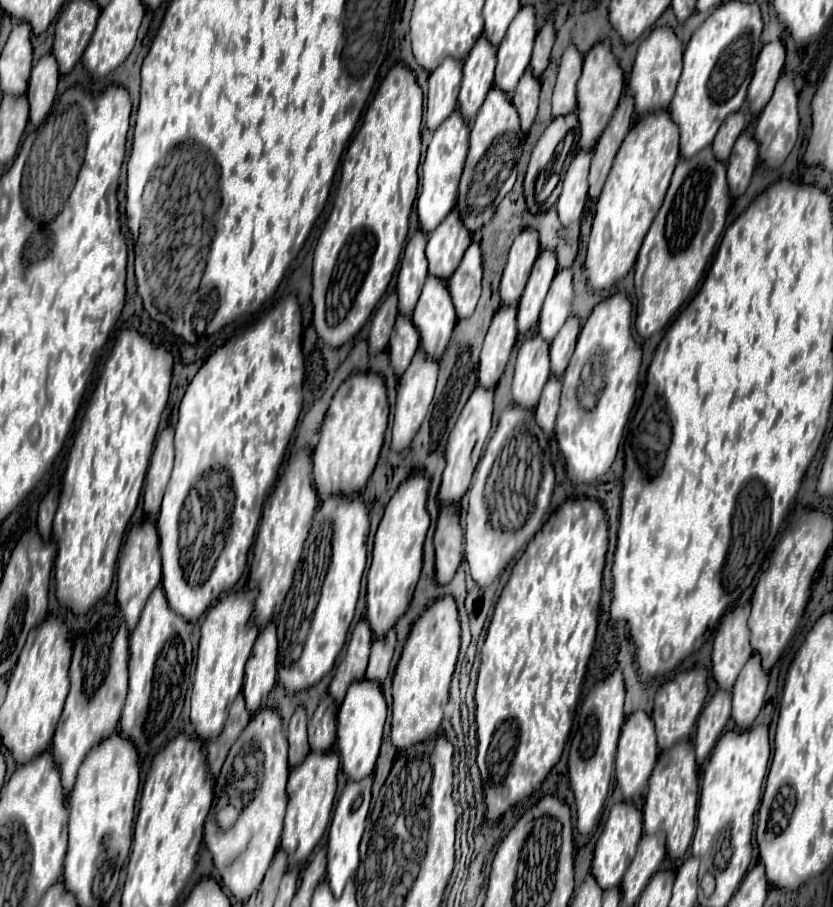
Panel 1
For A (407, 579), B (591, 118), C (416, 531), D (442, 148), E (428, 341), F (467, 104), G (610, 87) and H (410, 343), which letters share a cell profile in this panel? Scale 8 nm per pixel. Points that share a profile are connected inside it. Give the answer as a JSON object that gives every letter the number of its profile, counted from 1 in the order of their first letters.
{"A":1,"B":2,"C":1,"D":3,"E":4,"F":5,"G":2,"H":6}

